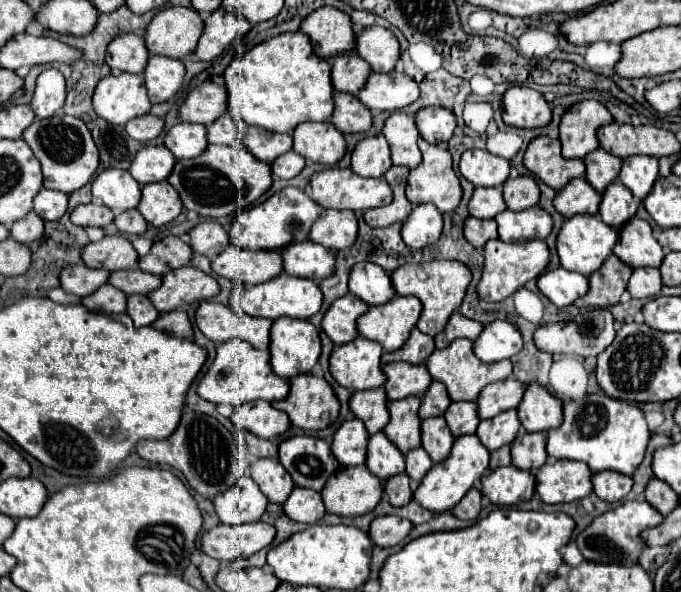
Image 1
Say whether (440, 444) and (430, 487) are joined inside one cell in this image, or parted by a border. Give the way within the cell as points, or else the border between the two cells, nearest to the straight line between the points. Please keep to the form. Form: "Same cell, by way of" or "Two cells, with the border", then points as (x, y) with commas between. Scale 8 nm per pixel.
Two cells, with the border (434, 463), (439, 463), (443, 462), (443, 460), (447, 460), (447, 458), (450, 456), (453, 444), (455, 443), (455, 437)

